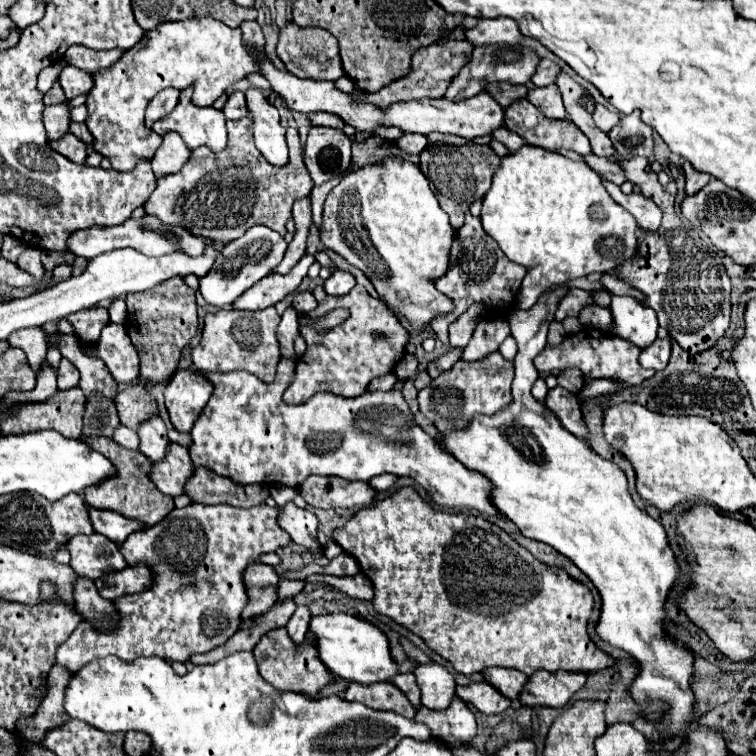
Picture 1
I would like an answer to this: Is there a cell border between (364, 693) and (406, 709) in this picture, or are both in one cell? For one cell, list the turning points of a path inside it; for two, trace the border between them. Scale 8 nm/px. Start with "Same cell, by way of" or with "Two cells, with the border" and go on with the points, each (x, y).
Same cell, by way of (376, 703)

